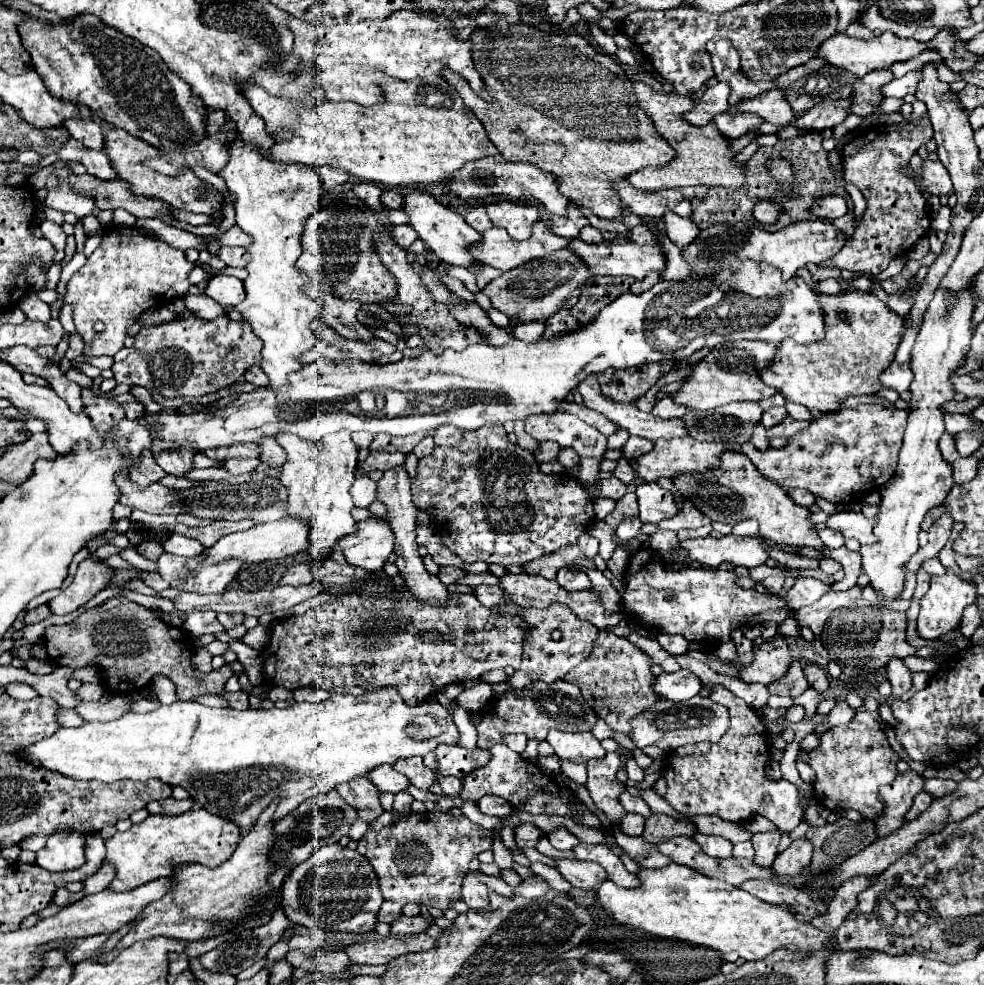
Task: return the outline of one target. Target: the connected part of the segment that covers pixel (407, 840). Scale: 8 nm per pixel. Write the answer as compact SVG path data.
M410 813L404 815L398 823L394 823L392 827L386 827L378 833L368 831L364 835L364 839L358 843L358 853L362 853L370 865L374 867L376 875L378 875L378 883L380 883L380 891L384 895L384 903L378 911L378 921L384 923L394 923L396 917L400 917L402 907L406 903L418 903L418 905L426 905L428 909L440 909L446 911L452 907L454 901L462 899L462 881L466 877L466 873L470 871L468 863L482 851L492 849L492 835L490 831L474 825L468 817L460 815L454 817L450 813Z

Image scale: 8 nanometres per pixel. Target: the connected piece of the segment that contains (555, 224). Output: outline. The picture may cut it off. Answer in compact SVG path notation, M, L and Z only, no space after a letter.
M550 217L550 229L556 233L556 235L562 235L562 237L568 237L568 239L574 239L578 237L580 229L588 223L586 217L578 217L578 219L570 219L570 217Z

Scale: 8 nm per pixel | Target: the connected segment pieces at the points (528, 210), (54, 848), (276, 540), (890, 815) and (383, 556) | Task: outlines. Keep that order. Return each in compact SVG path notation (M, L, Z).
M496 201L488 205L486 211L492 225L504 227L510 233L510 237L518 241L530 237L532 225L540 219L538 207L528 207L528 205L520 205L512 201Z
M76 831L54 833L46 847L38 851L36 865L48 871L72 871L84 865L84 845L86 837Z
M284 517L272 523L260 523L242 533L224 535L212 547L204 551L204 557L206 561L214 561L214 563L222 563L228 559L240 559L242 563L260 563L260 561L282 559L282 557L288 557L306 549L308 549L308 523L300 519Z
M908 769L898 773L892 785L880 789L880 799L884 801L884 813L876 819L876 835L884 837L894 833L904 823L904 813L912 807L914 797L922 791L924 777Z
M364 519L358 523L358 531L338 541L346 561L366 571L380 571L394 547L394 533L382 519Z

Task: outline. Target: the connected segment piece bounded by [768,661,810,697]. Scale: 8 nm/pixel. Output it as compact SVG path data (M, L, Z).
M794 661L792 667L790 667L790 671L788 671L788 675L782 677L782 679L778 679L776 683L770 683L770 685L768 685L768 691L770 691L772 695L798 697L798 695L802 695L808 687L810 687L810 685L808 685L808 681L806 681L806 677L804 677L804 673L802 673L800 661Z

